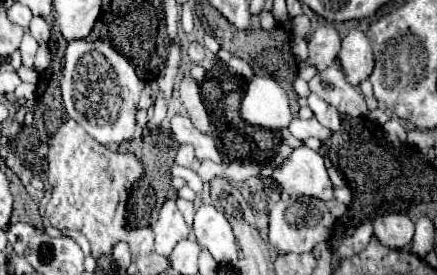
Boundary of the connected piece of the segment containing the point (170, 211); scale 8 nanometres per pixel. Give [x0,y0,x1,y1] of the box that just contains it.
[153,201,189,257]

